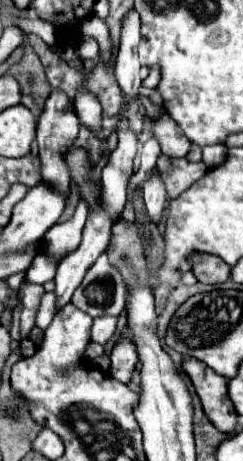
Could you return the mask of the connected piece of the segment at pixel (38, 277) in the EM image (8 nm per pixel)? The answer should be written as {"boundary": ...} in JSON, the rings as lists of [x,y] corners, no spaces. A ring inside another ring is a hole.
{"boundary":[[[38,254],[34,258],[34,262],[30,264],[30,268],[26,270],[26,282],[28,284],[46,284],[48,280],[54,278],[56,274],[56,260],[48,258],[44,254]]]}

